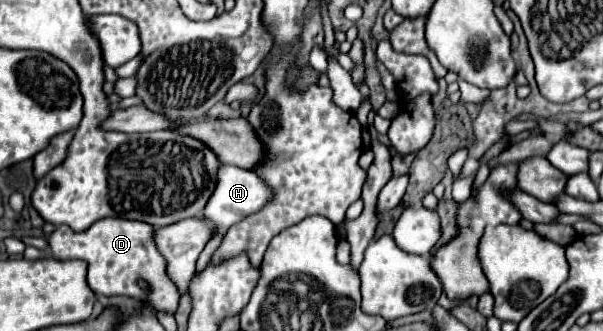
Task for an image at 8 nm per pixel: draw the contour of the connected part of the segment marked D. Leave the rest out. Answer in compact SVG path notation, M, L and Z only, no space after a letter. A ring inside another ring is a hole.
M117 217L95 221L89 229L81 233L61 225L51 233L49 247L55 259L81 259L87 263L87 285L93 289L95 295L145 297L143 289L137 285L137 279L145 279L151 285L151 293L147 299L155 305L155 309L169 313L177 311L179 293L165 273L165 259L153 243L151 225Z

